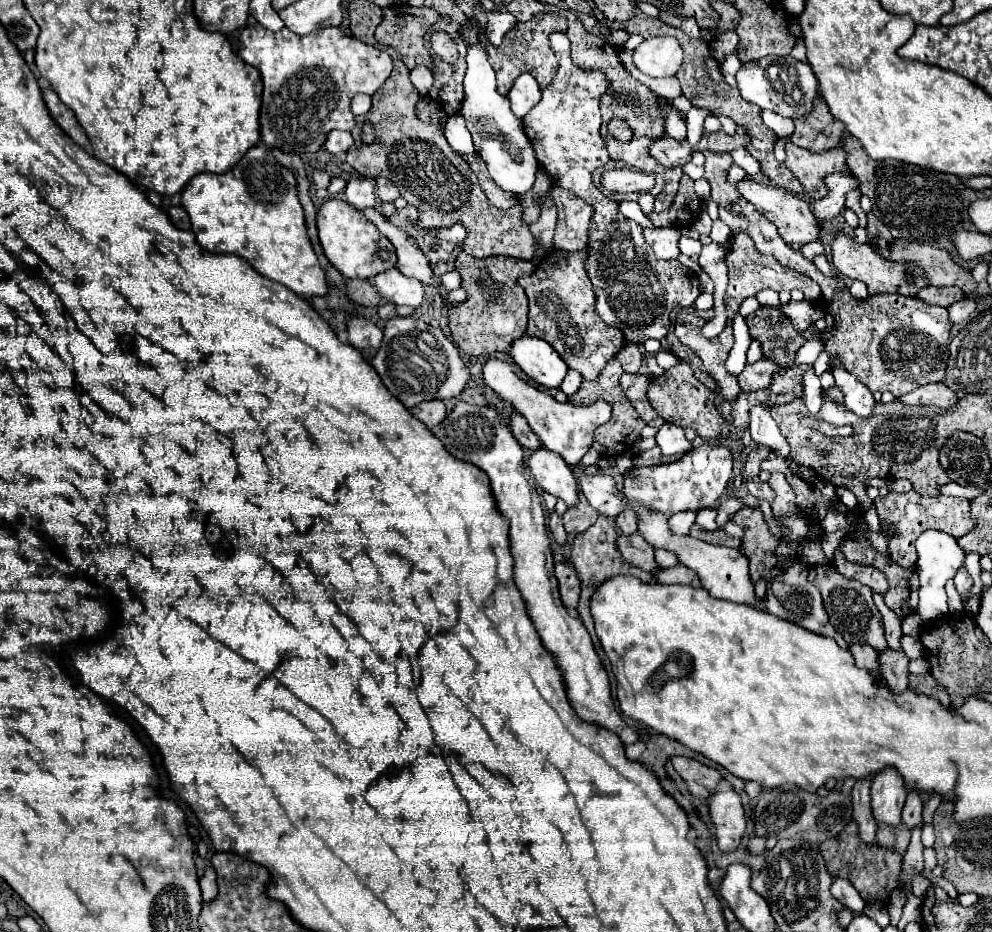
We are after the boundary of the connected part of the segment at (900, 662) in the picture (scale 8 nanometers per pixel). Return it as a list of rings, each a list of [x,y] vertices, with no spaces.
[[[889,647],[879,651],[879,667],[883,679],[893,691],[903,691],[909,685],[907,665],[909,665],[909,657],[903,651],[891,651]]]

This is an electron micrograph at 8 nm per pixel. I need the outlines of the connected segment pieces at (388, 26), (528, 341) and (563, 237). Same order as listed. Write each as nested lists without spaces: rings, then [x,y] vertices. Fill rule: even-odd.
[[[391,5],[383,9],[383,21],[375,29],[375,39],[401,53],[409,69],[415,65],[431,67],[433,61],[423,45],[423,35],[437,21],[439,15],[429,11],[429,7]]]
[[[523,335],[515,339],[515,343],[511,343],[509,353],[515,365],[529,379],[547,389],[559,389],[563,377],[567,375],[565,361],[543,339]]]
[[[553,187],[551,197],[559,209],[557,229],[555,229],[555,249],[581,251],[587,249],[587,229],[593,215],[591,205],[585,201],[567,201],[567,189]]]

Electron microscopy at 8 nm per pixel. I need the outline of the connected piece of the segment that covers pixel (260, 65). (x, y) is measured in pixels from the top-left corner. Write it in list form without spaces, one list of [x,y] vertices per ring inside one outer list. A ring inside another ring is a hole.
[[[247,25],[237,39],[237,55],[243,63],[257,67],[263,81],[263,99],[261,99],[261,143],[269,149],[279,149],[283,153],[315,153],[323,147],[329,131],[341,129],[351,131],[355,127],[355,115],[351,113],[349,101],[355,93],[375,93],[385,79],[391,75],[391,57],[385,51],[379,51],[373,45],[355,41],[339,27],[319,29],[311,35],[295,35],[293,31],[281,29],[279,33],[267,31],[263,25]]]

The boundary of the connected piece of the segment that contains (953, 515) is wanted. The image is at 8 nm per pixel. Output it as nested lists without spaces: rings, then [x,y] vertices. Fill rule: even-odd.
[[[891,491],[885,497],[877,497],[875,507],[877,507],[877,513],[881,519],[885,519],[897,527],[899,535],[895,535],[895,537],[891,537],[887,531],[883,531],[883,533],[889,537],[891,559],[905,569],[915,567],[915,561],[917,561],[915,541],[921,535],[921,531],[941,529],[953,537],[963,537],[965,533],[969,533],[975,527],[969,517],[969,499],[957,499],[952,496],[919,497],[919,495],[901,495],[901,493]]]

